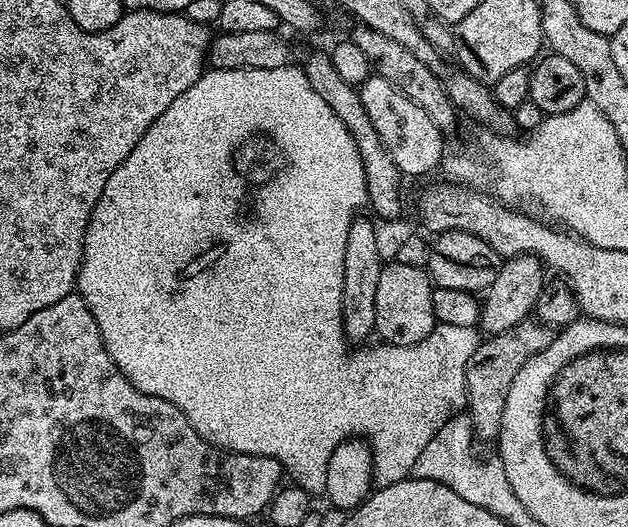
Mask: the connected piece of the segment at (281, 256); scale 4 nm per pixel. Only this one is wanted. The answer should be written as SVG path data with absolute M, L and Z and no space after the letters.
M287 66L277 68L276 70L220 70L216 68L213 69L212 74L203 74L198 79L198 83L193 84L190 91L182 95L181 100L174 102L173 108L164 110L164 114L160 114L160 118L156 118L156 122L152 122L152 126L148 126L141 145L135 148L134 153L128 154L128 158L124 158L124 162L119 166L118 171L110 176L110 183L104 190L101 201L94 208L92 219L88 222L86 241L82 247L84 259L78 271L76 288L81 293L82 301L88 307L93 308L96 322L102 329L104 346L107 348L112 362L116 362L119 370L126 373L128 382L132 382L132 386L136 386L136 390L140 390L144 394L165 396L168 402L179 405L182 411L189 415L192 426L197 428L200 435L205 436L208 443L215 446L228 446L231 452L269 454L272 458L284 462L285 475L287 477L294 475L293 483L295 485L300 486L305 492L317 494L317 492L321 493L324 489L326 462L332 457L332 452L346 440L363 436L368 441L371 449L375 453L380 454L380 462L374 465L374 484L378 488L386 488L390 484L407 479L416 465L416 458L423 452L424 446L435 437L436 432L449 419L459 415L467 407L466 367L468 366L468 358L472 358L472 354L478 349L480 336L474 328L469 328L468 326L450 326L435 323L432 334L428 334L428 338L424 338L424 342L416 342L412 346L396 346L395 344L378 342L375 343L376 346L371 350L370 356L366 352L358 352L355 356L350 356L349 350L342 348L342 344L344 345L346 340L344 326L342 325L342 291L344 290L344 280L342 279L344 276L344 268L342 267L343 249L348 246L348 232L352 222L359 215L357 208L363 207L365 209L367 204L364 162L360 160L360 150L356 146L348 126L342 125L340 118L332 114L331 108L323 100L319 100L318 95L311 92L308 86L308 78L302 75L301 67Z

